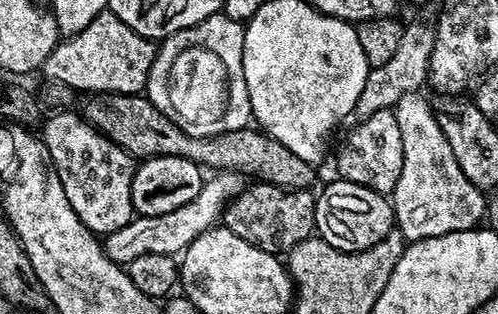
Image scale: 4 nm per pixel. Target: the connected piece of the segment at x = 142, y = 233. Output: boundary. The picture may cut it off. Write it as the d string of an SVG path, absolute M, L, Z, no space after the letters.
M217 171L213 177L202 184L199 195L191 199L191 203L183 203L183 207L175 207L175 211L167 211L167 215L134 216L127 227L119 227L119 231L104 234L103 250L117 265L128 267L131 259L139 259L139 255L167 255L173 257L184 253L187 246L203 231L214 228L222 220L225 206L241 192L243 177L239 173Z

